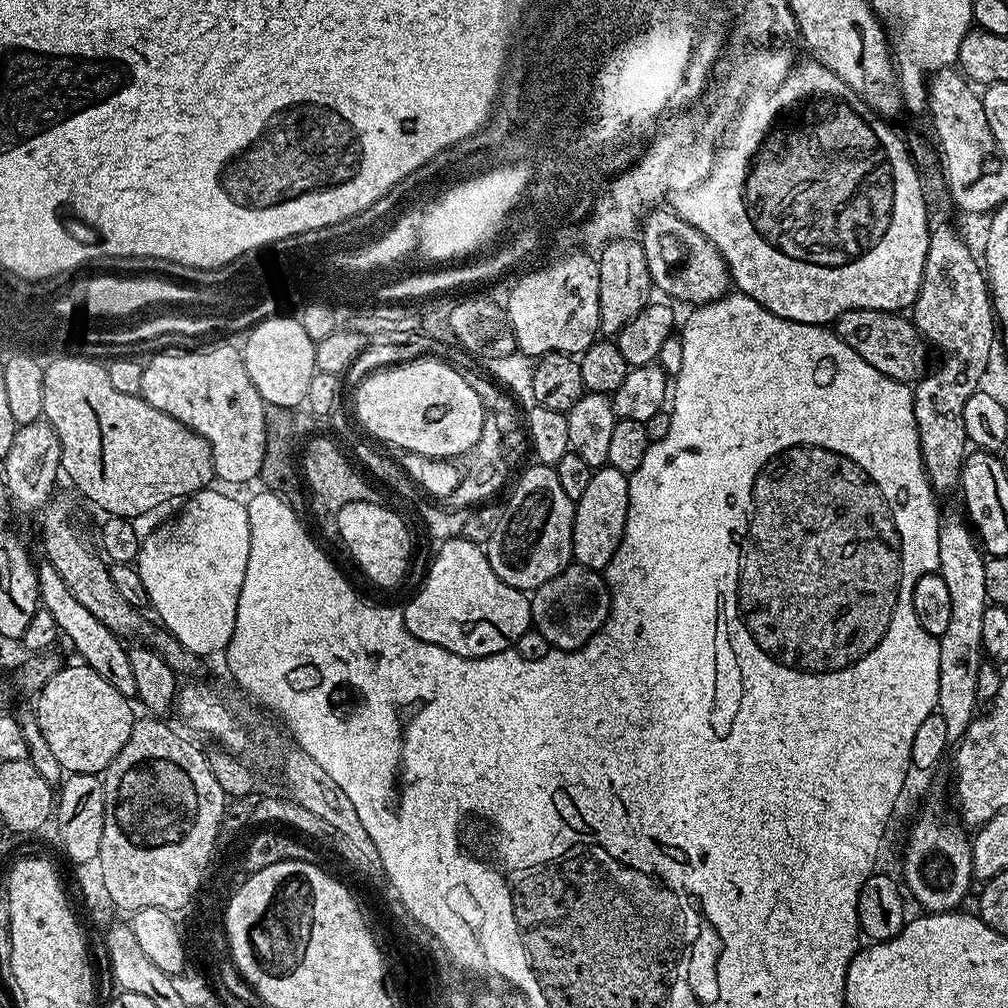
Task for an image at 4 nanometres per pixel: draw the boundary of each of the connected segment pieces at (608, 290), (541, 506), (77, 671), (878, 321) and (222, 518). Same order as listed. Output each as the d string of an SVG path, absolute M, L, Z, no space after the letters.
M615 239L605 244L598 252L600 266L600 332L612 338L620 333L640 311L650 303L648 295L654 292L650 270L647 268L646 254L639 239Z
M539 462L533 465L521 474L512 497L504 504L506 515L486 545L494 574L498 574L506 586L514 586L525 594L550 582L550 578L562 574L573 563L575 503L566 498L566 490L562 490L562 482L558 482L555 467Z
M83 662L65 663L35 697L34 715L42 730L42 738L50 745L65 773L100 774L108 763L126 746L137 717L132 716L129 697L123 696Z
M850 310L834 322L836 337L850 350L854 350L874 370L884 376L905 382L916 382L929 371L928 352L930 348L922 339L920 331L907 315L900 312L883 312L882 310Z
M209 486L203 488L201 492L187 497L183 501L184 509L173 520L158 525L148 537L145 535L141 539L140 552L134 561L134 566L142 578L142 586L146 586L148 604L156 611L155 619L168 629L170 635L178 638L178 642L182 642L182 646L186 646L186 650L190 650L195 656L201 658L207 658L211 652L223 653L228 647L230 638L234 634L234 622L238 614L238 594L242 590L242 578L246 578L246 562L250 558L250 522L248 521L247 507L243 503L239 504L234 497L227 496L224 492L215 492L214 489L215 487Z

